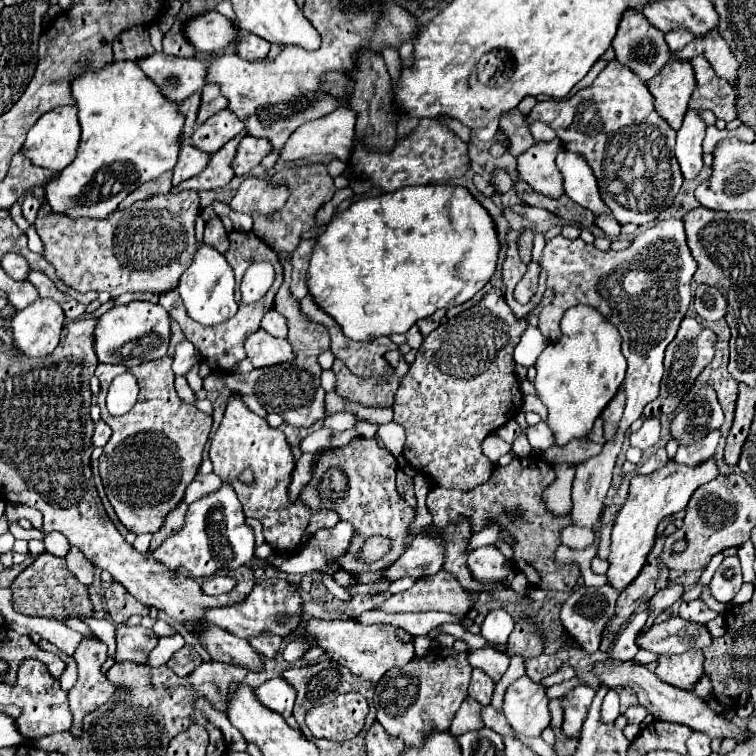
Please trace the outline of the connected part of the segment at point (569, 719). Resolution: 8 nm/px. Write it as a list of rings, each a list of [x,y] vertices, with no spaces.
[[[581,685],[575,689],[575,695],[565,697],[563,707],[565,707],[565,721],[563,721],[563,731],[569,737],[577,737],[583,725],[583,719],[587,717],[589,705],[593,701],[595,691],[587,685]]]

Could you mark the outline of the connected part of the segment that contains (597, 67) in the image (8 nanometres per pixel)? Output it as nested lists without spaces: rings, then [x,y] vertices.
[[[600,58],[591,68],[591,70],[587,73],[587,75],[579,82],[577,83],[572,90],[569,92],[568,97],[573,96],[577,91],[584,89],[588,86],[590,86],[597,75],[602,71],[602,69],[607,65],[608,61]]]

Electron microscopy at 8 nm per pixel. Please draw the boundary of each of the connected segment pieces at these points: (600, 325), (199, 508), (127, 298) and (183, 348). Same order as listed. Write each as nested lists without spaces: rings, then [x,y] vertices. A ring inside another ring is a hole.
[[[571,307],[561,321],[563,339],[549,343],[539,355],[535,367],[535,389],[547,407],[547,425],[553,431],[557,447],[565,447],[573,439],[589,439],[593,423],[619,391],[627,361],[621,353],[621,335],[593,307]]]
[[[223,481],[217,491],[193,501],[187,507],[183,527],[175,533],[169,533],[161,547],[157,547],[151,555],[173,571],[185,569],[195,577],[205,577],[213,575],[217,569],[237,569],[239,565],[249,563],[253,559],[253,551],[253,527],[249,527],[245,521],[245,513],[241,511],[241,503],[233,485]]]
[[[123,293],[119,295],[117,299],[113,299],[113,305],[126,305],[131,301],[151,301],[152,303],[158,303],[159,295],[153,293]]]
[[[183,341],[177,345],[175,349],[175,355],[173,355],[173,373],[175,375],[187,375],[191,371],[193,365],[197,365],[201,361],[201,355],[199,351],[189,343],[189,341]]]

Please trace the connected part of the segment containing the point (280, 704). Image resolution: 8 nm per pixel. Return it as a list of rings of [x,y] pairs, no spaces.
[[[273,677],[273,679],[265,681],[263,685],[259,685],[255,689],[255,695],[265,707],[281,713],[285,719],[291,715],[293,703],[297,697],[295,689],[283,677]]]

